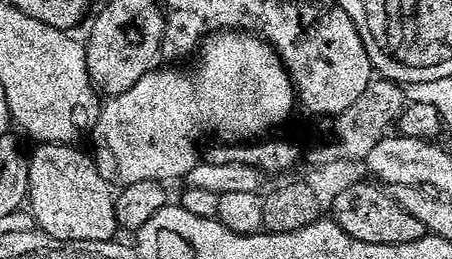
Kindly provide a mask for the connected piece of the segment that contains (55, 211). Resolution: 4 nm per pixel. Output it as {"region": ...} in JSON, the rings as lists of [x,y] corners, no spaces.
{"region":[[[40,143],[30,152],[27,205],[34,224],[56,240],[110,241],[118,234],[116,200],[112,186],[99,173],[92,156],[74,144]]]}

